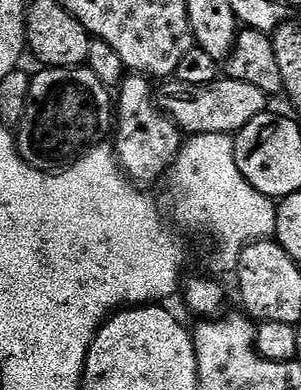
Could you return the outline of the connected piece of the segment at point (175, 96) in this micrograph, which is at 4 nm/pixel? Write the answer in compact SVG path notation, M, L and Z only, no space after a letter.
M224 76L208 85L197 83L181 83L177 79L166 82L164 89L158 90L159 106L179 124L184 134L225 133L234 135L241 132L257 115L268 112L269 95L261 91L261 87L253 87L250 83L234 81Z

